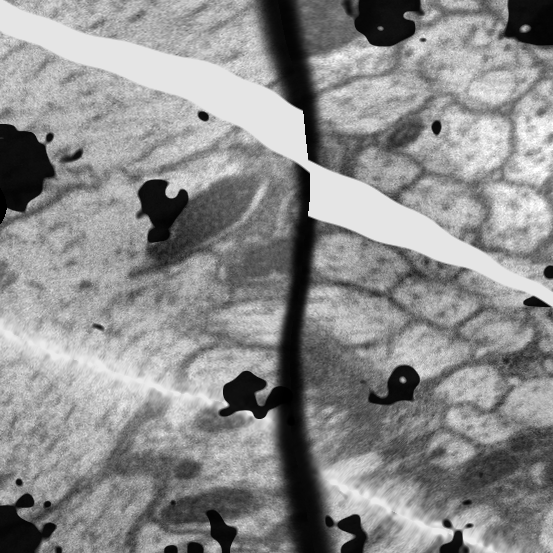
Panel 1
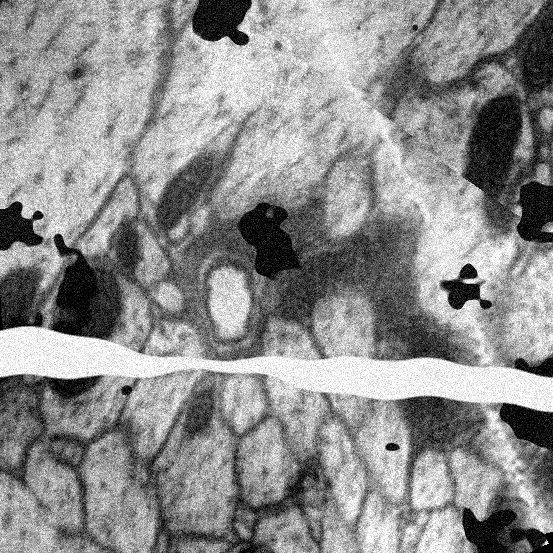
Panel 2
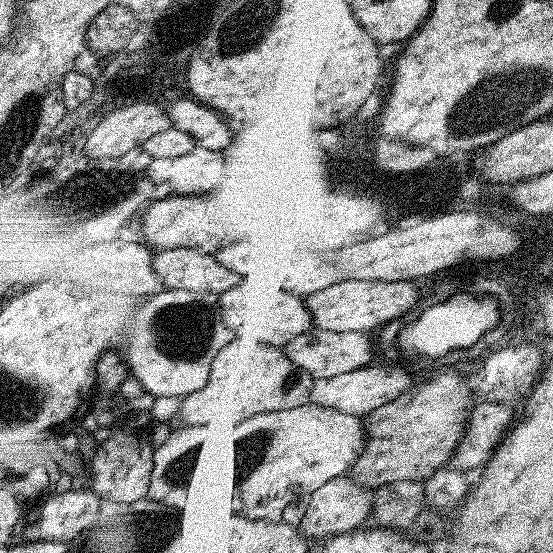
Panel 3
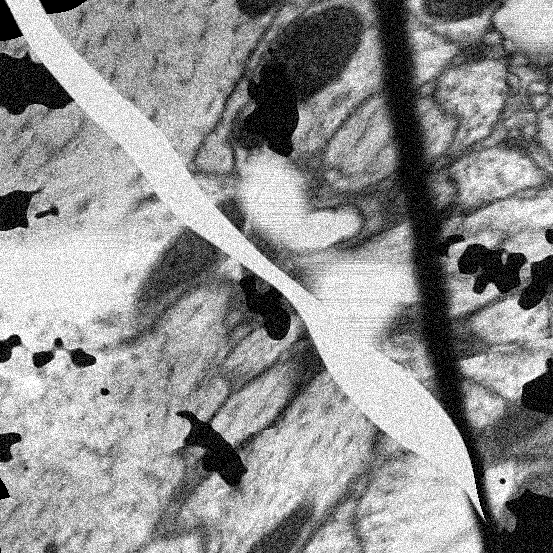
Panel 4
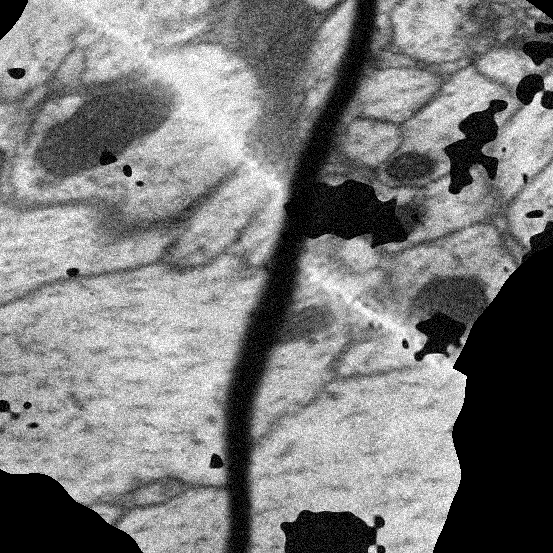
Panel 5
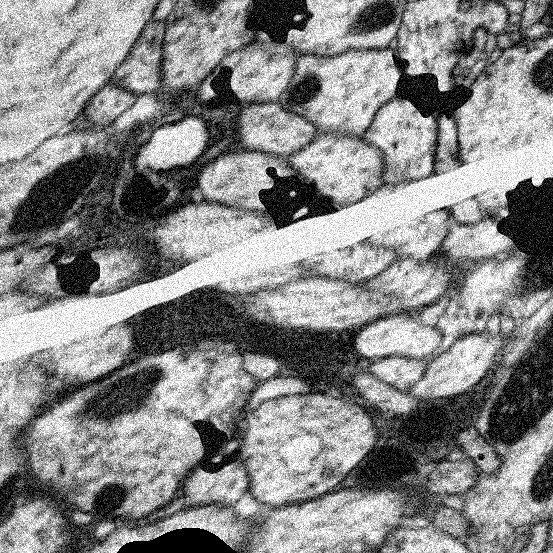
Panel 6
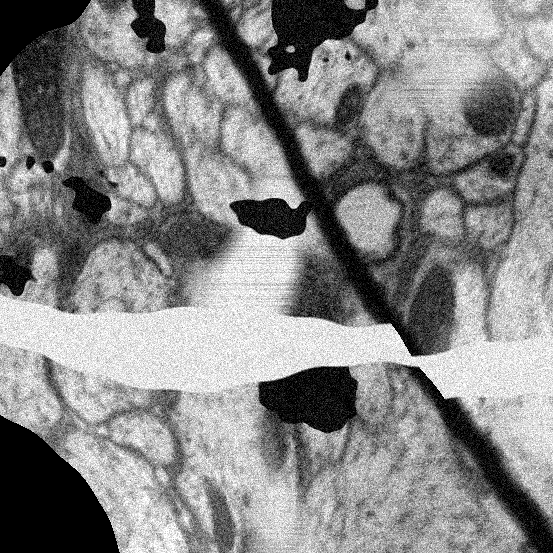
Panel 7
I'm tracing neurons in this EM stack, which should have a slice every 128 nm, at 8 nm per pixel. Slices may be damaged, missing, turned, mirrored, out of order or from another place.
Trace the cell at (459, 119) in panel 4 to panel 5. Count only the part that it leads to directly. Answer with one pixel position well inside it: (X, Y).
(515, 66)

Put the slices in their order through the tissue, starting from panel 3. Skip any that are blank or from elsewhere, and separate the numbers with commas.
3, 6, 7, 1, 4, 2, 5

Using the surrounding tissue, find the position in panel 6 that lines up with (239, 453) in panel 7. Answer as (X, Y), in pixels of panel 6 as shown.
(166, 420)

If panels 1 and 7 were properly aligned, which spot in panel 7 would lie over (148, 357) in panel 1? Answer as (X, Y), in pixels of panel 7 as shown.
(358, 449)

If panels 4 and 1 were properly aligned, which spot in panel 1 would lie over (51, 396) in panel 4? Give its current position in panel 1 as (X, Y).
(70, 298)

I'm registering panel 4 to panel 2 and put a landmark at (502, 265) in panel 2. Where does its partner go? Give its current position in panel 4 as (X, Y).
(386, 453)

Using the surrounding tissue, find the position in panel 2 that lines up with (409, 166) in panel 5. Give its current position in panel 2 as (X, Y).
(194, 434)

